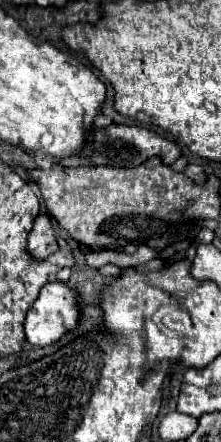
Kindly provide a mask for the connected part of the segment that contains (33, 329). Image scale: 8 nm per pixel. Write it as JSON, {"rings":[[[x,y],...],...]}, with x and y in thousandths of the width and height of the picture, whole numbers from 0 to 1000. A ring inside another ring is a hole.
{"rings":[[[262,633],[208,638],[181,652],[181,665],[172,665],[163,683],[145,688],[145,697],[118,710],[118,724],[109,724],[118,769],[145,783],[217,783],[217,778],[244,778],[308,747],[344,747],[353,719],[362,719],[362,701],[353,701],[344,661],[308,643],[290,643],[290,638],[262,638]]]}

